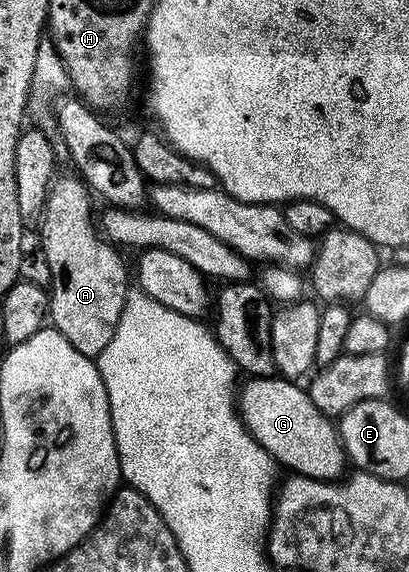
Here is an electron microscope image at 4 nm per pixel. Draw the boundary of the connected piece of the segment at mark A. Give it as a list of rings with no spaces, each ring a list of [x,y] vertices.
[[[57,175],[48,187],[48,200],[38,220],[38,248],[44,252],[50,266],[52,283],[48,311],[51,327],[60,332],[78,354],[99,358],[102,350],[110,346],[110,338],[114,338],[114,330],[118,330],[122,310],[128,301],[130,268],[120,257],[121,249],[105,240],[98,231],[88,185],[79,175],[71,175]]]

